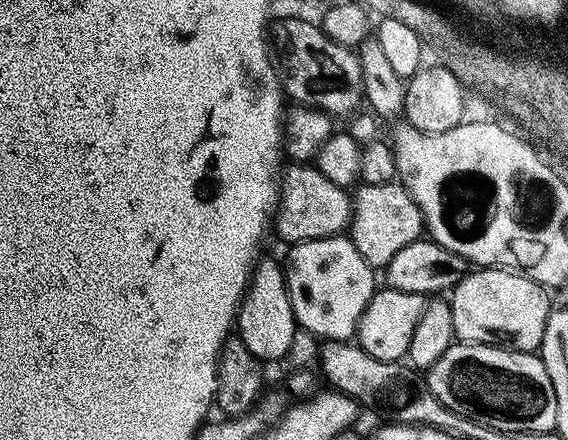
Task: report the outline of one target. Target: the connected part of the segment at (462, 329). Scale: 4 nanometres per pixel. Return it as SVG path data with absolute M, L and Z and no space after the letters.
M476 268L450 290L453 332L461 342L539 351L546 332L550 294L525 274L503 268Z

